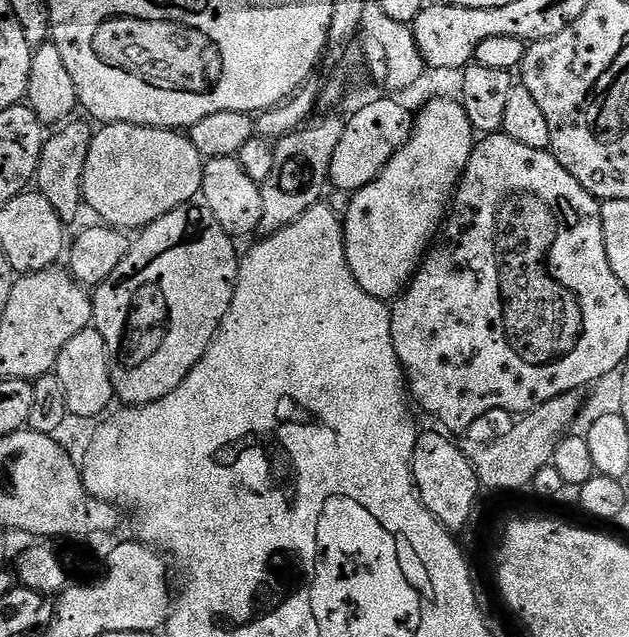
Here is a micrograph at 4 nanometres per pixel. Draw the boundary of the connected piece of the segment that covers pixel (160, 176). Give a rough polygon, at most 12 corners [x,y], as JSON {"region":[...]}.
{"region":[[169,128],[91,137],[83,199],[142,230],[190,204],[203,155]]}

